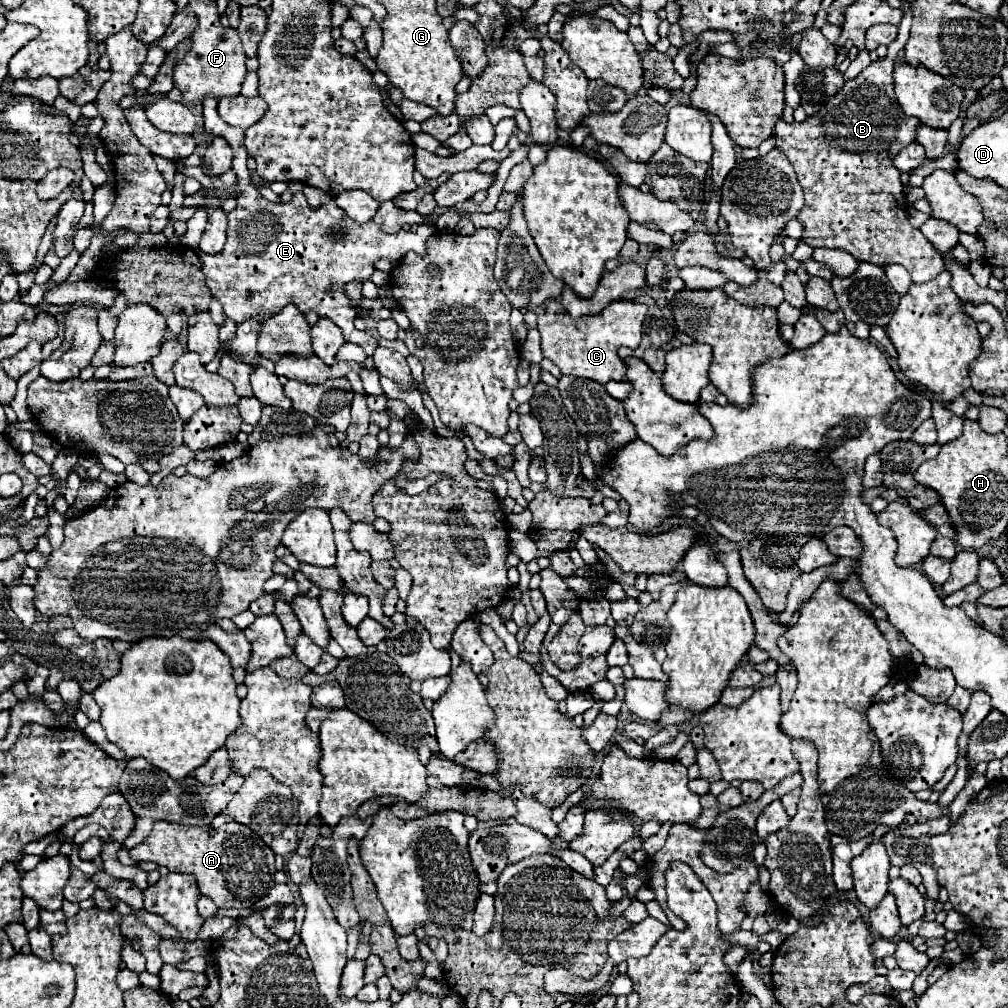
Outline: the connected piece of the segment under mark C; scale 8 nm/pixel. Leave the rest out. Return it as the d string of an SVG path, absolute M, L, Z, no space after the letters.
M617 300L595 316L583 316L581 320L573 320L561 312L559 302L549 302L545 314L537 318L537 330L541 332L541 352L563 374L589 378L599 384L607 384L611 380L621 382L625 378L627 368L617 356L617 350L621 346L637 348L643 334L645 314L647 306L631 300Z

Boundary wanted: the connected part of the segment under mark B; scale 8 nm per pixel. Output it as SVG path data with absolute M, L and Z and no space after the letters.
M899 28L897 42L889 46L887 58L871 62L857 78L845 82L845 86L827 102L827 106L817 116L807 118L807 122L787 124L785 120L779 120L773 130L773 138L777 140L777 148L785 152L793 164L805 194L805 206L797 216L805 226L805 244L813 248L841 248L857 256L857 260L877 266L901 264L909 270L913 282L929 282L943 272L943 256L937 256L925 236L907 222L907 198L899 180L899 172L893 168L893 158L915 140L915 128L919 126L917 118L905 116L893 90L893 60L907 44L907 38L909 28Z

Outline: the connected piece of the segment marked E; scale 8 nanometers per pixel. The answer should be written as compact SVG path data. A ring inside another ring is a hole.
M203 98L203 120L209 134L225 138L233 148L233 170L239 178L235 184L237 206L227 214L229 228L225 250L217 256L199 252L213 298L221 302L225 314L235 324L241 324L241 320L251 316L259 322L267 320L287 304L295 304L301 312L315 310L319 316L333 320L341 328L343 338L347 342L359 344L367 354L367 360L361 364L365 394L381 396L383 390L379 386L379 372L373 364L377 340L369 332L361 332L353 326L357 310L351 308L349 296L345 294L345 284L353 280L369 280L375 270L373 262L377 258L397 262L401 256L405 256L405 252L411 250L423 256L427 238L435 232L435 228L431 224L421 224L411 232L401 230L397 234L385 234L373 220L361 226L353 224L353 220L349 220L349 216L345 216L345 212L335 204L311 210L303 194L295 194L289 204L273 204L265 200L255 186L251 186L247 152L243 146L245 132L243 128L229 126L221 120L217 114L217 98ZM337 220L345 220L345 228L349 228L345 240L329 240L329 228L337 224Z

